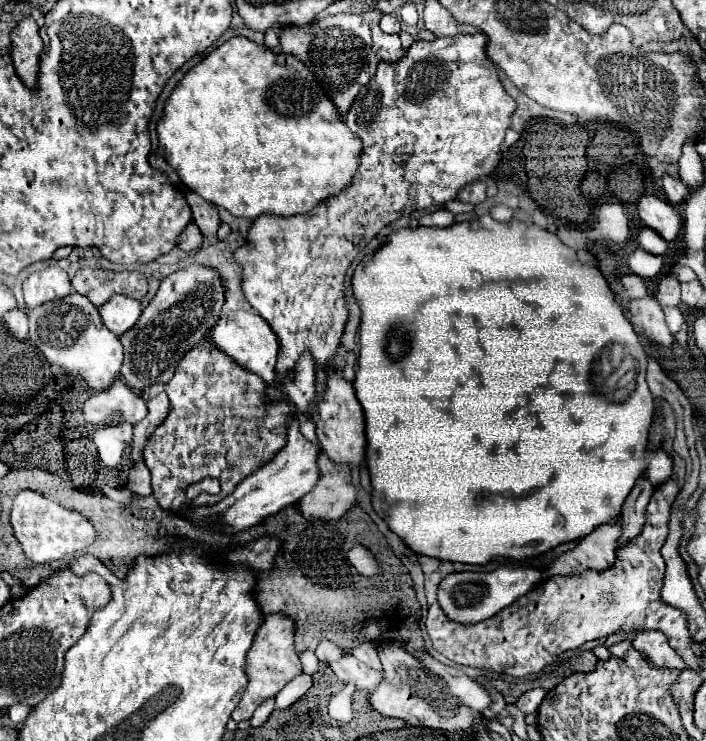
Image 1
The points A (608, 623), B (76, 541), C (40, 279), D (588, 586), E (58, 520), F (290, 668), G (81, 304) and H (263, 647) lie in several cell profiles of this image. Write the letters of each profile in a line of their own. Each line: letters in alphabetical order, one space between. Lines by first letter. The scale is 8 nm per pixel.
A D
B E
C
F H
G

